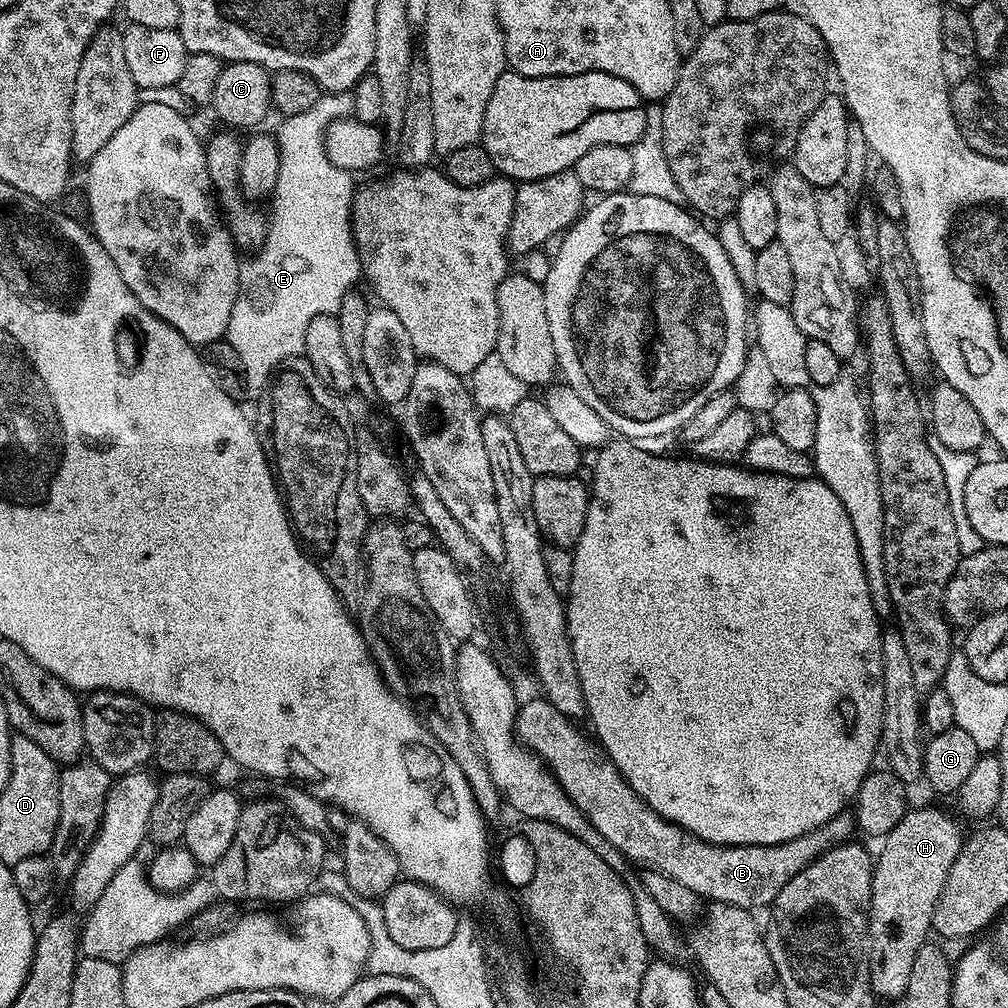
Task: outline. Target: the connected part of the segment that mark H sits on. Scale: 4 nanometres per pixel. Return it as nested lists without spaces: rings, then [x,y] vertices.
[[[916,808],[905,812],[902,822],[898,822],[898,826],[894,826],[894,830],[890,830],[890,834],[883,837],[880,848],[880,856],[875,857],[874,867],[872,870],[872,904],[868,908],[868,961],[870,962],[870,970],[872,971],[872,979],[870,988],[873,993],[876,992],[884,1000],[899,1001],[903,997],[910,979],[910,970],[913,969],[914,958],[918,955],[918,950],[923,948],[924,944],[929,943],[930,933],[932,932],[932,919],[934,918],[934,910],[938,898],[942,894],[942,890],[946,886],[946,878],[950,874],[950,866],[954,866],[954,858],[958,858],[958,854],[962,850],[966,839],[966,832],[960,829],[960,824],[948,812],[943,812],[940,808]]]

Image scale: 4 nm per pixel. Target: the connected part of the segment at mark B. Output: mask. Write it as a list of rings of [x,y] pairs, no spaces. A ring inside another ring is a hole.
[[[543,698],[528,700],[525,704],[523,701],[516,710],[517,741],[521,745],[531,748],[541,760],[550,765],[552,775],[560,781],[560,785],[564,787],[568,797],[582,809],[585,818],[600,831],[602,838],[606,838],[606,842],[610,842],[622,855],[627,856],[633,865],[645,864],[646,867],[656,871],[653,873],[664,878],[674,879],[675,882],[680,882],[682,886],[688,886],[705,901],[717,904],[733,904],[749,910],[767,909],[782,890],[782,886],[786,886],[786,882],[790,882],[790,878],[794,878],[794,874],[798,874],[807,864],[813,864],[815,860],[819,860],[820,855],[828,848],[833,848],[835,844],[845,843],[851,837],[848,835],[851,834],[852,828],[854,832],[853,817],[848,814],[841,814],[820,828],[807,832],[804,836],[774,846],[708,844],[704,840],[699,840],[693,832],[688,832],[677,824],[663,820],[624,781],[622,774],[612,765],[611,760],[604,755],[603,751],[591,739],[588,741],[572,724],[575,723],[569,717],[562,715],[558,710],[554,710],[552,703]]]

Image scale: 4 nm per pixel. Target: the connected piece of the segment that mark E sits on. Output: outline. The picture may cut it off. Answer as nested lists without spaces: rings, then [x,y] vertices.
[[[351,91],[338,92],[335,94],[321,95],[320,101],[310,110],[302,114],[294,114],[283,121],[284,125],[278,133],[280,145],[280,169],[278,170],[278,180],[276,182],[276,191],[270,197],[272,203],[272,212],[270,208],[270,223],[268,233],[264,239],[264,244],[247,261],[246,259],[240,265],[240,285],[238,294],[234,298],[234,310],[230,310],[230,322],[226,339],[232,343],[234,350],[238,350],[238,358],[242,358],[244,367],[244,377],[248,387],[247,395],[256,396],[260,391],[267,389],[270,384],[270,377],[279,369],[280,363],[291,356],[299,356],[304,351],[304,339],[306,338],[306,326],[310,326],[310,318],[319,316],[335,316],[336,311],[342,306],[342,298],[346,298],[348,292],[357,287],[356,279],[361,279],[362,269],[360,267],[360,253],[356,251],[356,240],[352,236],[352,194],[354,191],[353,173],[344,168],[334,166],[324,149],[324,129],[334,120],[342,120],[352,116],[352,94]]]

